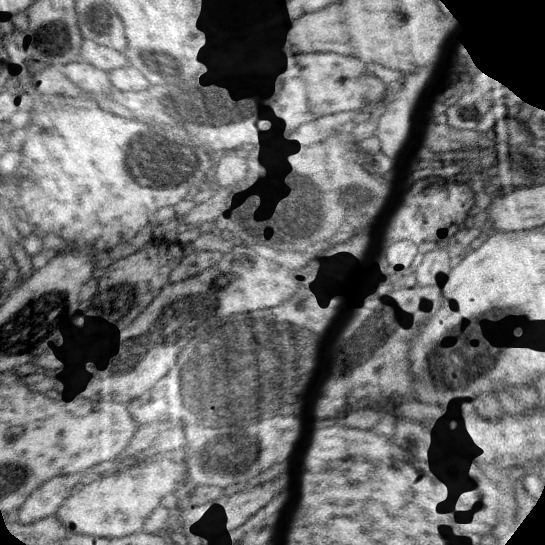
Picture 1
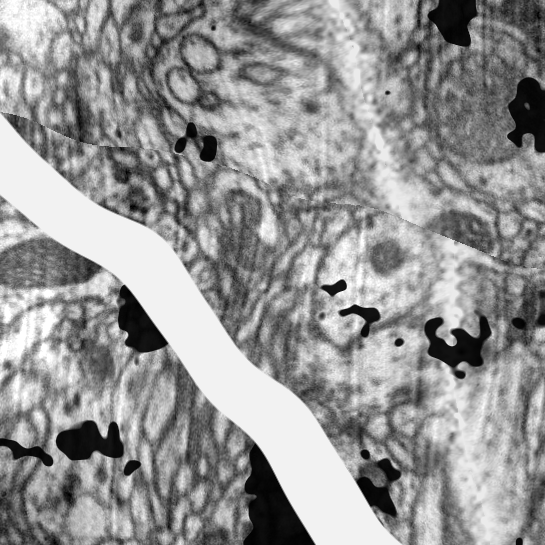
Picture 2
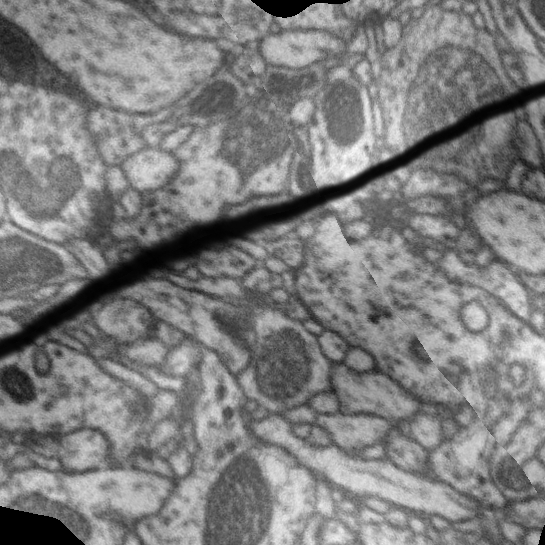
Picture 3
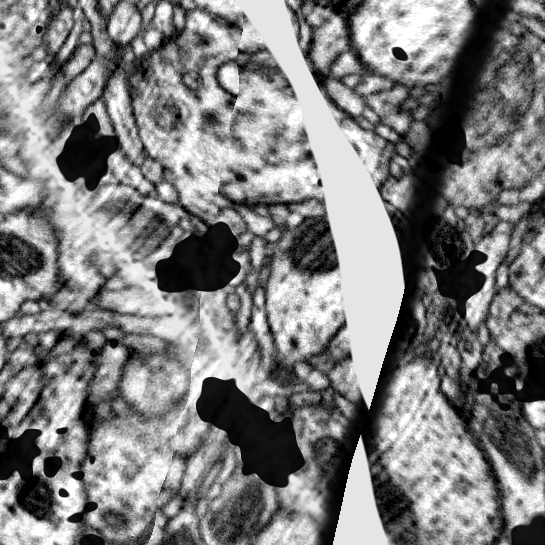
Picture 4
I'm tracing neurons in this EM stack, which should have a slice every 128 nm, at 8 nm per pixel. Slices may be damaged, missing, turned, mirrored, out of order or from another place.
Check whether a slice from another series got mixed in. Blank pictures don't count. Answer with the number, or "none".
1

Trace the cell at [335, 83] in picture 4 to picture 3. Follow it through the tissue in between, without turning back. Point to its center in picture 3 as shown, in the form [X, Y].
[499, 278]

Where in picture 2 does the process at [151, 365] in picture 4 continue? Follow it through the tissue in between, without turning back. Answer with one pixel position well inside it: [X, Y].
[166, 396]

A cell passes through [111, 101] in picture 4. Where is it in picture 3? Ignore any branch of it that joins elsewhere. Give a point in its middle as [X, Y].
[375, 392]

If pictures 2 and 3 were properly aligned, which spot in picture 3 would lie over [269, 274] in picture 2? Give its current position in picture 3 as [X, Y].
[219, 275]

